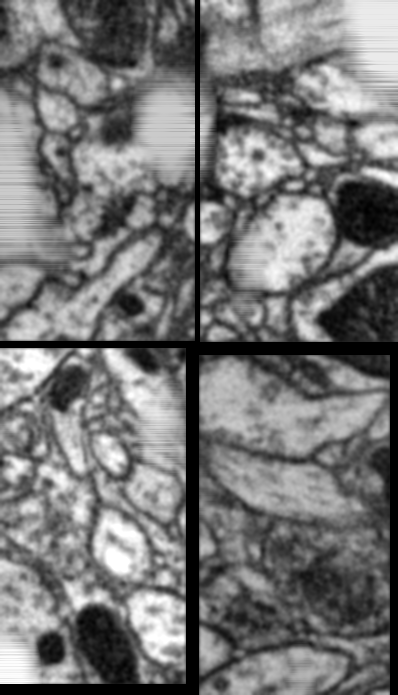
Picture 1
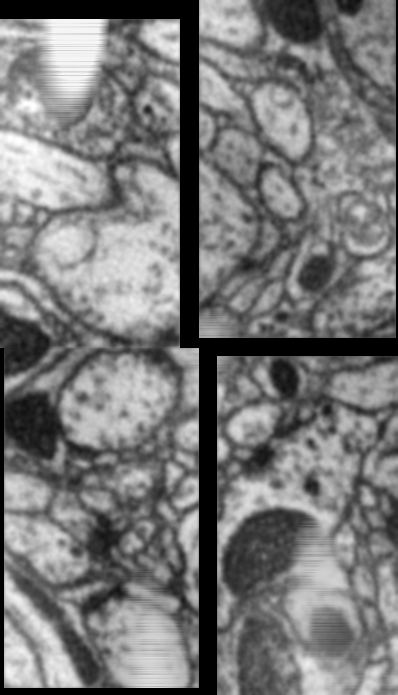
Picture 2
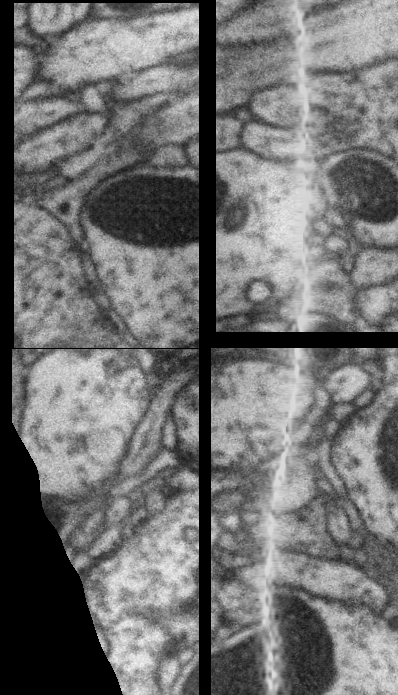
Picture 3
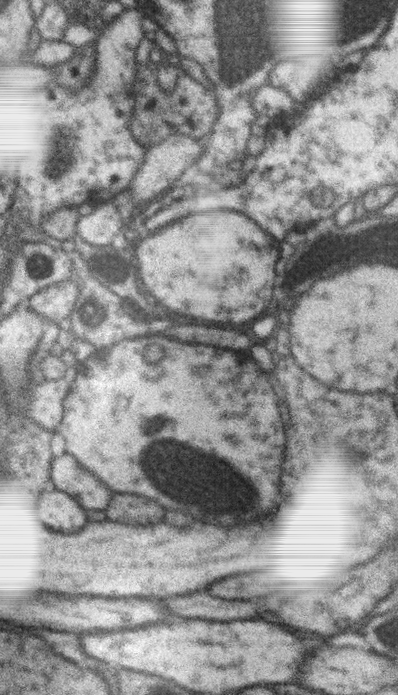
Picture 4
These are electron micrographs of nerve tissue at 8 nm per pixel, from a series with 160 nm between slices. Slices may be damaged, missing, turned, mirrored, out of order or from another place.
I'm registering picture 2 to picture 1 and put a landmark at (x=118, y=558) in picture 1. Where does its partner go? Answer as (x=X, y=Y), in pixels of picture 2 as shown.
(x=281, y=90)

